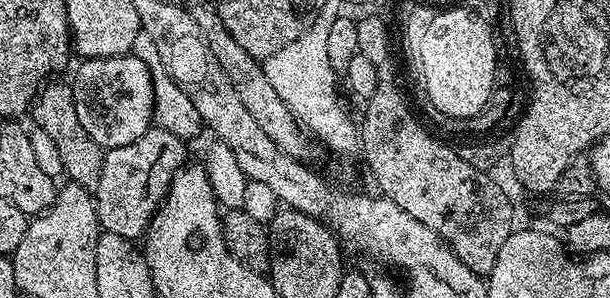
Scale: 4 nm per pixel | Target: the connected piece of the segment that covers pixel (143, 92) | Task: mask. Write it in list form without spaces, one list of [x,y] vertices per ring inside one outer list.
[[[129,54],[93,60],[81,59],[79,63],[80,69],[77,70],[76,77],[71,77],[70,83],[74,110],[78,110],[78,118],[82,121],[86,134],[90,134],[90,138],[94,138],[94,142],[98,142],[98,146],[105,150],[118,146],[130,146],[130,142],[138,142],[138,138],[142,138],[142,134],[146,134],[146,130],[154,124],[152,111],[155,88],[146,62],[139,55]]]

